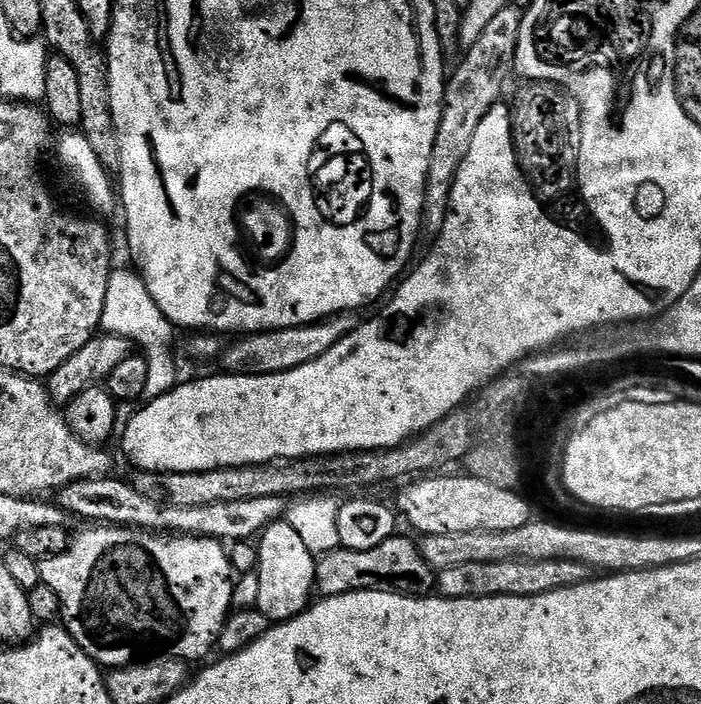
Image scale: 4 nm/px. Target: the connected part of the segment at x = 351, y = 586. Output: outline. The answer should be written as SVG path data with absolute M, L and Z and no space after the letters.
M403 534L392 536L386 542L382 542L382 546L374 546L374 550L350 550L349 548L338 547L325 551L325 553L326 554L324 557L321 555L319 559L317 559L316 574L314 577L315 591L324 598L330 596L341 596L342 594L346 594L347 592L402 592L405 594L424 594L427 593L434 584L434 569L432 569L431 566L429 566L428 563L425 562L425 560L422 558L422 554L420 553L417 541L415 539L407 540L407 538L403 536Z

